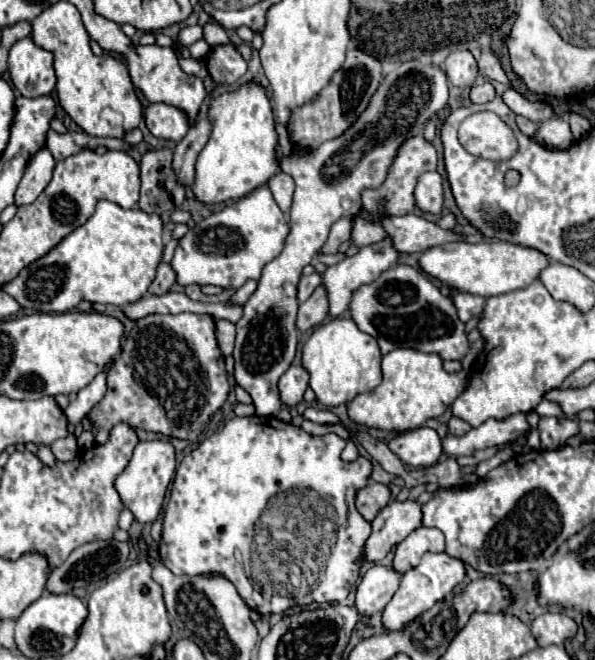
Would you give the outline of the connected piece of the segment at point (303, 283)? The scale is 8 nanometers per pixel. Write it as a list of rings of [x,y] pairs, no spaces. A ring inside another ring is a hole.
[[[313,272],[309,276],[301,276],[301,280],[299,280],[299,302],[305,302],[319,284],[321,284],[321,276],[317,272]]]

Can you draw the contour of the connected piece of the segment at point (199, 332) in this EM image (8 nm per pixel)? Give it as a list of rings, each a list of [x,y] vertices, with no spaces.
[[[149,314],[137,320],[121,354],[105,372],[107,394],[89,412],[97,428],[97,442],[105,442],[109,428],[117,422],[195,442],[231,390],[209,314]]]

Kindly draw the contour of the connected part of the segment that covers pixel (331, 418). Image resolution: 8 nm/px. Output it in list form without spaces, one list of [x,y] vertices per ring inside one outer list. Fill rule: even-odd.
[[[309,406],[303,412],[303,418],[317,422],[317,424],[341,424],[341,420],[331,410],[319,410],[319,408],[313,408],[313,406]]]

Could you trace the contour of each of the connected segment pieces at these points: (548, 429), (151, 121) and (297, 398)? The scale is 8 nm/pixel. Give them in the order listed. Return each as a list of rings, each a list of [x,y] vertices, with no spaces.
[[[541,418],[537,430],[541,434],[541,450],[545,450],[545,446],[563,446],[569,436],[578,434],[579,425],[569,418]]]
[[[149,104],[143,116],[145,116],[149,132],[161,140],[179,142],[189,130],[185,112],[169,104]]]
[[[291,366],[279,380],[281,400],[287,406],[297,406],[303,400],[303,392],[309,386],[309,374],[303,366]]]

